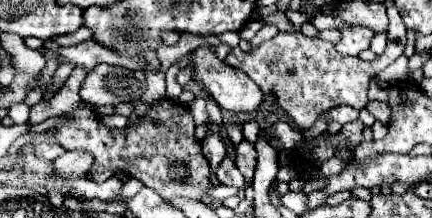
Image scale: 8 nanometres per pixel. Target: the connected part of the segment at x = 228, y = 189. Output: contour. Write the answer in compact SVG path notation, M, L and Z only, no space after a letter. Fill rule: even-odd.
M219 185L210 190L209 195L217 202L222 202L223 200L238 195L240 189L233 186Z

